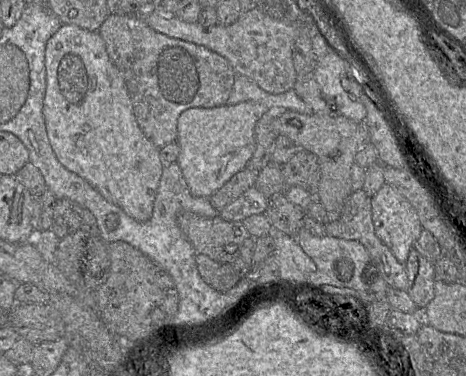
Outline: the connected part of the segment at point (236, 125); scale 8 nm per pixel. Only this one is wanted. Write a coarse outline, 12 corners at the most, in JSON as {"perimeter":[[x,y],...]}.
{"perimeter":[[260,106],[183,111],[177,163],[208,197],[248,167]]}

